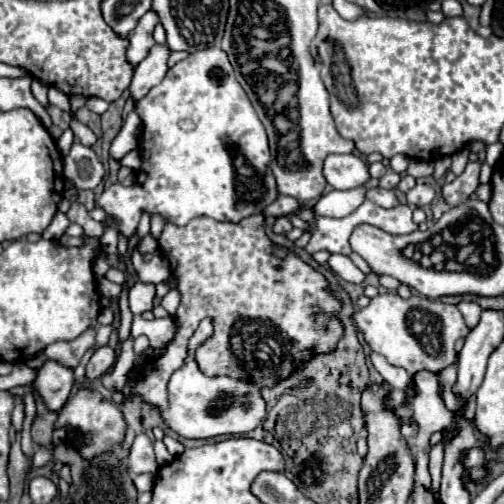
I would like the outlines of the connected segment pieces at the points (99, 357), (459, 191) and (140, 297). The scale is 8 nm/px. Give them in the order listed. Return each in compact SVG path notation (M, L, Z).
M110 346L98 348L98 350L92 354L92 358L90 358L88 366L86 366L86 376L88 376L88 380L100 378L104 372L108 372L108 370L114 366L114 360L116 360L114 348L110 348Z
M470 162L466 166L466 170L450 184L442 184L442 198L446 204L456 206L464 200L468 200L468 196L478 188L478 174L480 174L480 164L478 162Z
M136 282L130 292L128 292L128 302L130 302L130 312L132 314L144 314L152 310L152 300L156 296L156 286L154 284L142 284Z

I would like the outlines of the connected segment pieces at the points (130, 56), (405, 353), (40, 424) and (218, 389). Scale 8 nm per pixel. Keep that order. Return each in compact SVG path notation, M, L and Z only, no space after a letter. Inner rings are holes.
M152 10L148 14L144 14L144 18L140 18L134 34L130 34L128 38L128 50L126 50L126 60L132 68L136 68L150 52L150 48L156 44L152 38L152 30L158 24L156 14L152 14Z
M396 292L378 294L366 308L360 308L352 314L352 322L356 330L364 334L364 340L374 352L384 354L392 366L404 368L410 376L420 370L438 374L456 362L454 344L458 338L468 334L464 318L456 306L432 302L430 298L416 294L410 298L400 298Z
M34 390L36 394L36 408L38 408L38 418L34 420L32 424L32 440L38 444L38 446L48 446L52 442L52 426L54 426L54 420L58 416L58 412L50 412L46 408L46 404L42 402L40 394Z
M206 318L206 322L200 324L188 340L188 356L184 360L184 366L176 370L168 380L168 406L160 410L160 416L166 422L166 426L182 438L214 438L222 434L242 436L258 428L266 416L266 402L256 382L242 382L230 376L206 376L204 372L200 372L194 354L212 336L212 332L212 318ZM240 386L248 390L248 402L240 406L240 398L236 398L236 402L228 402L228 410L224 410L224 414L212 414L212 406L216 406L216 402L220 402L224 394L240 394Z

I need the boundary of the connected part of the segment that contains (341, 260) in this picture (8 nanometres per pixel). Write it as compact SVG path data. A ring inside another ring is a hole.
M332 254L330 258L328 258L328 266L330 266L330 270L334 272L334 274L338 274L342 280L346 280L346 282L354 282L354 284L360 284L360 282L364 282L364 274L356 268L356 264L348 258L348 256L344 256L344 254Z

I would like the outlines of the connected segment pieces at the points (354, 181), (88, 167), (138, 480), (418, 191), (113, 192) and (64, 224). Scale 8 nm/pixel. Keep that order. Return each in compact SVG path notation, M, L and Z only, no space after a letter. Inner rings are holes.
M328 154L324 160L324 178L336 190L352 190L368 182L368 166L356 154Z
M74 142L70 154L64 158L64 176L72 180L78 190L96 188L104 178L104 166L92 148Z
M151 473L140 474L134 479L133 482L138 493L152 491L154 476Z
M418 182L408 194L406 194L406 198L408 198L408 204L412 204L412 206L426 206L426 204L430 204L432 202L432 198L434 198L434 188L430 186L430 184L426 184L426 182Z
M208 48L190 54L174 68L168 70L166 78L152 88L136 106L136 112L142 118L142 166L136 172L132 186L112 184L98 198L98 206L114 218L118 232L126 238L136 234L142 212L158 214L164 224L186 226L194 216L210 216L218 222L240 222L250 214L262 212L268 204L278 198L276 180L270 172L270 150L266 130L244 94L242 86L234 78L232 64L222 48ZM234 148L244 158L242 166L234 164Z
M56 212L54 218L52 218L52 222L50 222L50 226L42 232L42 236L44 236L46 240L58 240L58 238L66 232L68 226L70 226L68 216L66 216L64 212Z

